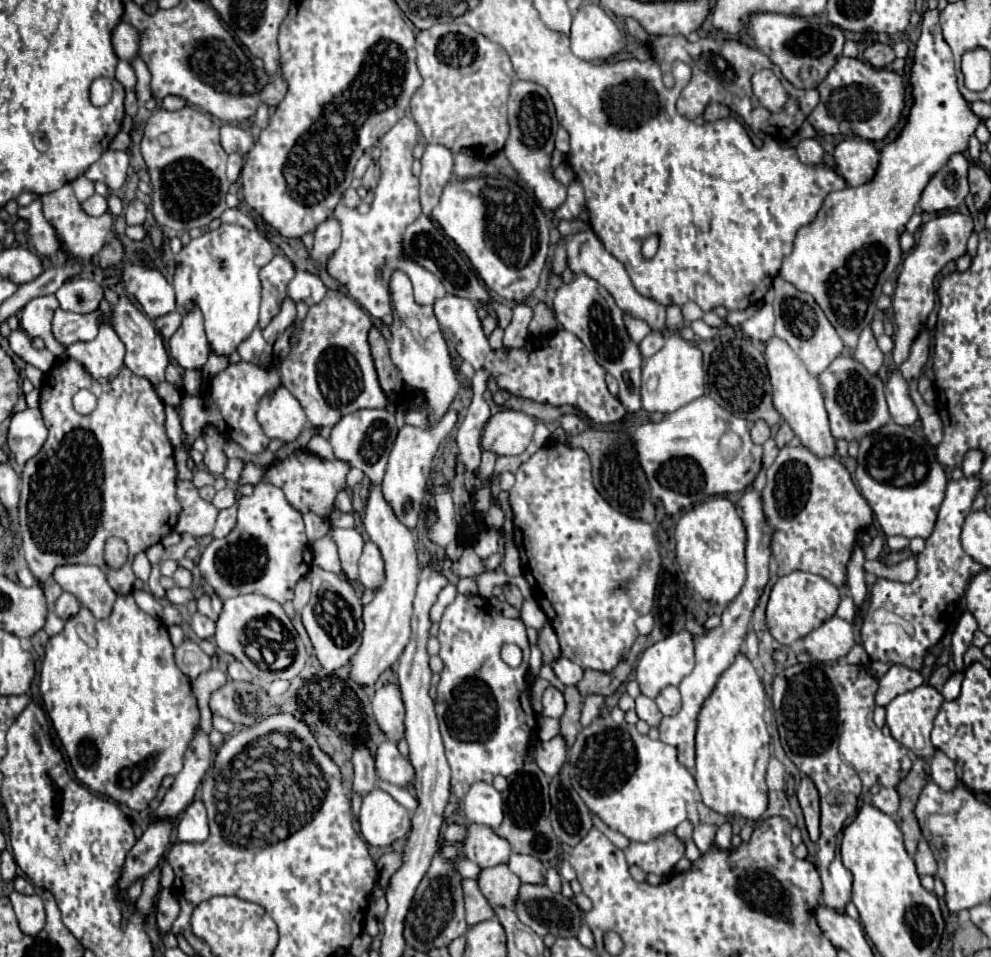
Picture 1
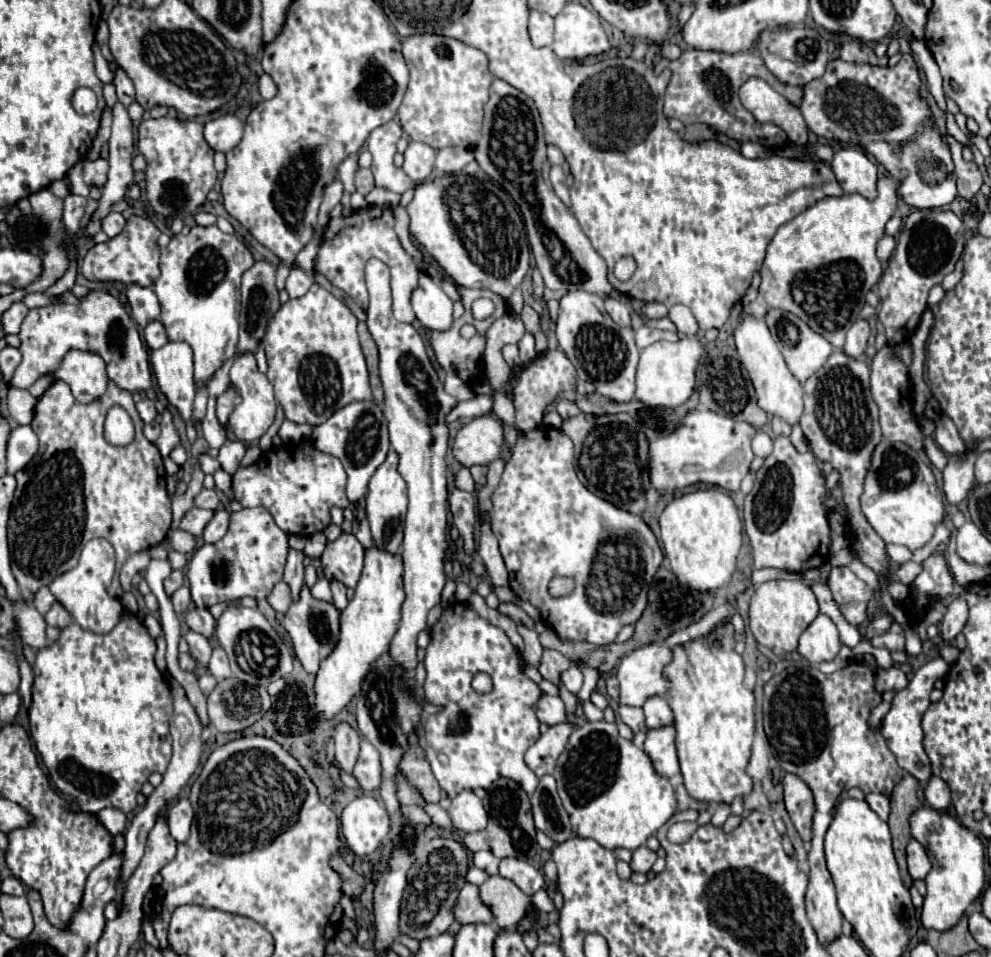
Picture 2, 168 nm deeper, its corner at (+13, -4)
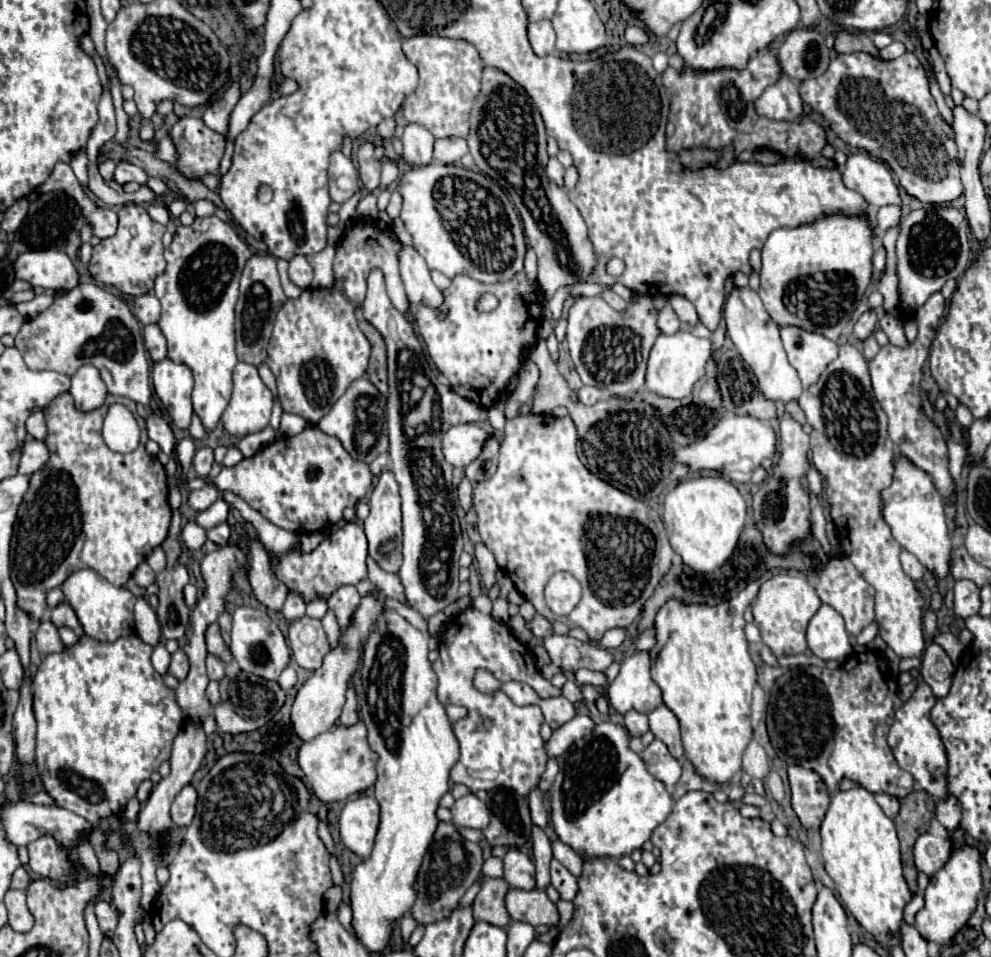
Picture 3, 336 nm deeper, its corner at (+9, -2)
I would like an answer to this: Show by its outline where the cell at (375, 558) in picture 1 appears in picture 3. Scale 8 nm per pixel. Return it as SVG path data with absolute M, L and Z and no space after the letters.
M348 522L338 532L332 532L316 550L310 554L304 552L288 552L276 566L276 576L288 586L288 590L298 592L304 602L316 598L316 594L328 598L336 588L344 584L358 584L368 576L366 572L366 556L368 556L368 542L364 528L356 522Z

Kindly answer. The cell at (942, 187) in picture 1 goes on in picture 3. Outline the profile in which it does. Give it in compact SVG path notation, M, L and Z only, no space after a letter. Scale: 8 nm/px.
M864 52L838 54L822 76L800 82L800 96L804 104L824 116L840 140L854 148L866 150L872 158L880 158L890 164L900 180L900 186L910 196L926 204L944 204L962 196L964 188L960 182L954 130L940 118L936 102L930 94L926 70L914 52L906 52L896 60L880 60Z

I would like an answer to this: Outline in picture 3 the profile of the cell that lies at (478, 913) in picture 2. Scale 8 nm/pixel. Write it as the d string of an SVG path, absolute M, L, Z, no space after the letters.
M486 878L472 904L474 920L482 920L482 922L504 928L510 922L510 916L506 912L504 900L502 900L502 896L506 894L506 888L508 888L508 884L502 878L498 878L498 880Z

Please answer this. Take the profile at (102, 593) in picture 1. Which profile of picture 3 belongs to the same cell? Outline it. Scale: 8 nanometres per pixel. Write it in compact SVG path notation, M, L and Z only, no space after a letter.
M82 568L70 574L60 588L66 596L66 602L74 608L84 628L84 634L94 636L96 640L106 640L106 642L114 642L118 636L134 634L134 612L132 610L134 610L136 598L130 590L112 586L106 578L102 578L92 568Z

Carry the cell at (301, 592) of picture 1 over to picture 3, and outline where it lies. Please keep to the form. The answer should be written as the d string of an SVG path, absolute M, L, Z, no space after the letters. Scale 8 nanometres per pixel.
M244 522L244 534L248 540L248 550L252 556L252 568L250 568L250 584L254 590L254 596L258 598L260 604L264 604L270 610L282 610L288 588L284 582L280 582L270 568L268 552L256 532L256 528L250 522Z

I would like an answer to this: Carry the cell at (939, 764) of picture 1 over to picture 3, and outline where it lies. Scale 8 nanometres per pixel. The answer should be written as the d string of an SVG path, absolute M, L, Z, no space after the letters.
M948 794L944 800L936 802L936 820L946 828L946 830L956 830L960 824L960 802L956 796Z

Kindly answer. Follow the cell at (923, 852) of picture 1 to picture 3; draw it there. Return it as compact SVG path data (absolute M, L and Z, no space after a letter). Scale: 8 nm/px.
M932 820L932 826L928 832L924 832L916 844L914 844L914 862L918 872L924 872L926 876L932 876L936 870L940 870L948 856L950 856L950 834L948 830Z

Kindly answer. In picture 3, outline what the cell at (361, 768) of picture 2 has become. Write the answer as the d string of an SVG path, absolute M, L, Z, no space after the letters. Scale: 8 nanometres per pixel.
M362 722L354 728L336 728L334 732L324 732L300 746L298 764L306 774L306 780L314 794L322 802L346 800L352 794L364 792L376 782L376 762L378 756L366 740L366 726Z

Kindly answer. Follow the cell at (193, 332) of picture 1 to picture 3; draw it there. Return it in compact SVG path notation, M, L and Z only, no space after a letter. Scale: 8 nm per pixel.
M164 358L152 366L152 384L156 396L166 406L170 418L178 428L188 428L192 418L192 372L186 364Z

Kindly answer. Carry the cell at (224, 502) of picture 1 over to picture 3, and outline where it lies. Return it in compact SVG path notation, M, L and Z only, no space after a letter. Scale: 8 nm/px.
M206 486L206 488L202 488L202 490L194 490L194 492L190 492L190 496L188 496L188 504L196 510L196 512L202 512L202 510L206 510L208 506L212 506L216 500L218 500L218 490L214 488L214 486Z

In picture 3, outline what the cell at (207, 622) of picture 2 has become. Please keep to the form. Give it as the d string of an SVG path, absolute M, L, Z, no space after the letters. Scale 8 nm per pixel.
M218 622L208 626L208 630L206 630L206 646L208 646L208 652L214 652L214 656L218 656L222 662L232 662L232 654L224 646L224 640L220 636Z

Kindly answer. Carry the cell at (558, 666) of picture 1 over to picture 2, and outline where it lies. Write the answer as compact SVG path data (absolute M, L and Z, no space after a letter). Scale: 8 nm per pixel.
M570 666L566 672L562 672L562 684L572 692L578 694L578 690L582 688L582 672L578 666Z

